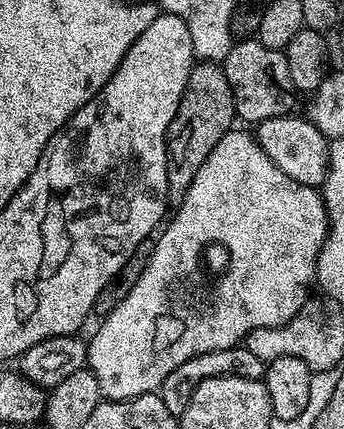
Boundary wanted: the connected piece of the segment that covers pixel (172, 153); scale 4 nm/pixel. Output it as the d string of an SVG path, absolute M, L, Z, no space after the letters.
M199 61L188 76L180 108L166 133L166 156L168 168L167 203L176 208L184 200L192 179L200 172L200 164L208 160L208 152L220 144L222 137L235 125L234 97L232 88L224 76L221 65Z

